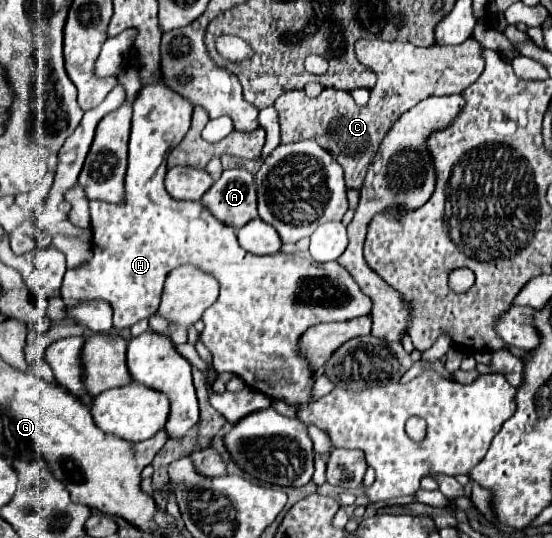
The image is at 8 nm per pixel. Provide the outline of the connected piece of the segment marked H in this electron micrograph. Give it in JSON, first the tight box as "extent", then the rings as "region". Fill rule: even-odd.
{"extent":[61,84,515,502],"region":[[[147,84],[141,88],[135,104],[133,104],[133,126],[129,140],[129,168],[125,176],[125,202],[123,204],[107,204],[107,202],[89,202],[91,210],[91,230],[93,230],[93,258],[77,268],[65,272],[61,296],[65,306],[77,306],[81,302],[103,300],[113,308],[113,326],[129,328],[135,322],[149,318],[157,312],[161,290],[167,274],[181,266],[193,264],[201,270],[213,274],[221,284],[221,294],[217,304],[207,308],[203,314],[205,328],[201,332],[203,344],[213,354],[213,366],[217,372],[233,372],[245,384],[267,398],[271,402],[283,400],[289,406],[295,406],[297,418],[305,424],[315,424],[319,430],[327,432],[335,446],[341,448],[357,448],[365,452],[367,464],[375,470],[377,478],[371,488],[365,488],[365,494],[371,502],[383,502],[389,498],[411,496],[421,488],[421,480],[431,474],[469,474],[473,466],[477,466],[497,430],[513,416],[515,410],[515,388],[509,386],[503,374],[483,374],[477,382],[465,386],[459,382],[447,380],[443,374],[435,370],[423,370],[421,376],[411,380],[409,384],[379,384],[367,388],[365,392],[335,387],[331,394],[313,400],[313,382],[315,370],[313,366],[299,354],[299,338],[303,332],[319,322],[337,322],[351,320],[359,316],[371,314],[371,298],[361,292],[353,276],[339,266],[337,262],[317,264],[313,262],[309,252],[275,252],[269,256],[257,256],[245,252],[239,242],[233,226],[225,226],[219,222],[201,202],[179,202],[171,198],[165,190],[164,179],[167,173],[167,152],[175,148],[189,130],[193,104],[183,96],[169,90],[165,84]],[[411,416],[425,418],[427,434],[421,442],[413,442],[405,434],[405,422]]]}

